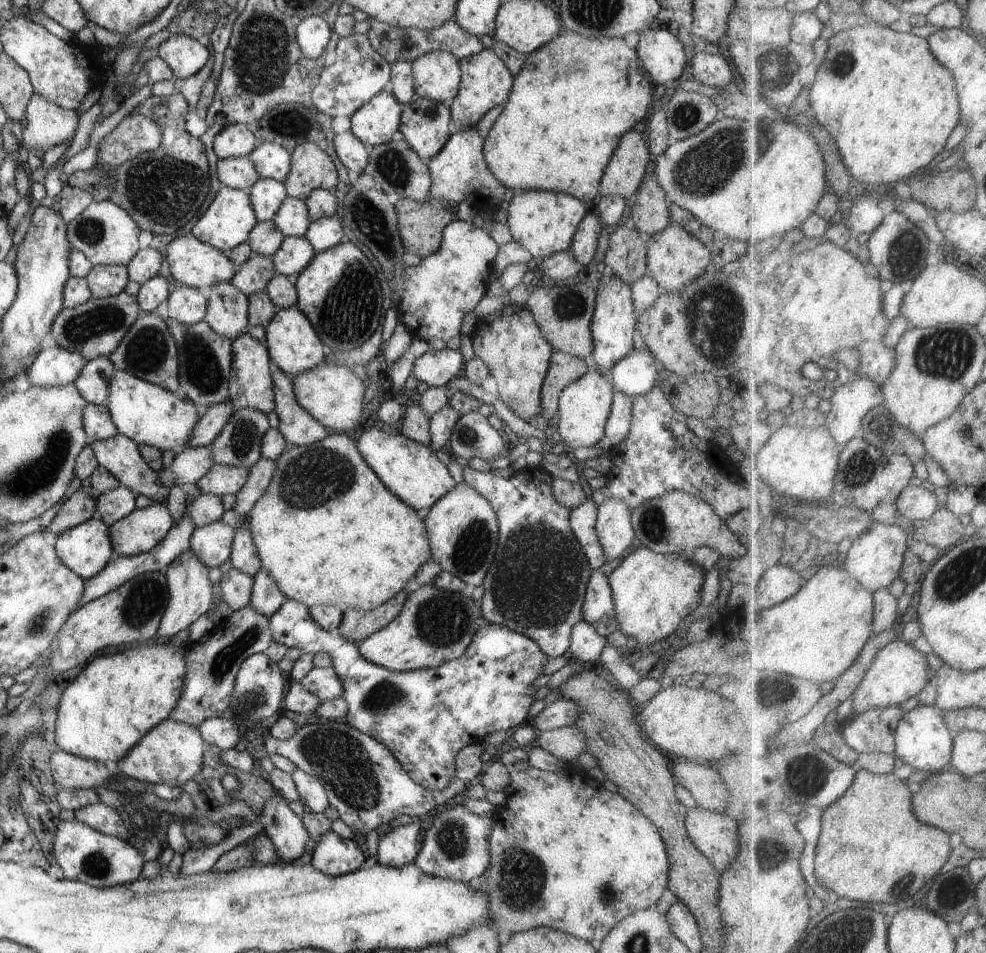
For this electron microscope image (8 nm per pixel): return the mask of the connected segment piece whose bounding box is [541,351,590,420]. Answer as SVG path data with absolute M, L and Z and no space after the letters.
M553 351L548 372L541 388L542 416L550 420L558 416L559 396L565 386L584 376L590 368L589 361Z

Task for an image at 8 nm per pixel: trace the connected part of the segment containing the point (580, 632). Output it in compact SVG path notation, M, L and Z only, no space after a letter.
M582 618L572 627L568 657L577 663L594 666L599 663L606 642L606 637Z

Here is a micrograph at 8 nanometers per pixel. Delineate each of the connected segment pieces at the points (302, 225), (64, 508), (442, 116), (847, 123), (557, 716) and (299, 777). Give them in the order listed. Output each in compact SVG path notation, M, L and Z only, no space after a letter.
M287 196L274 215L273 222L285 237L304 237L311 223L305 200Z
M82 487L60 506L58 514L48 524L44 534L52 540L62 532L66 532L94 516L97 516L96 498L92 496L90 490Z
M417 97L403 105L399 137L427 161L444 148L450 138L451 112L447 104Z
M872 22L872 24L864 25L864 26L857 26L854 28L851 28L850 30L845 30L840 33L835 34L829 41L829 50L826 54L826 58L822 64L822 66L819 68L819 71L817 72L816 78L810 78L810 80L815 80L815 83L812 84L806 84L804 87L804 92L802 94L810 94L811 96L811 106L815 109L815 112L818 114L816 118L827 128L830 129L832 134L836 136L836 140L838 140L838 146L840 146L840 150L842 150L842 154L844 156L844 160L850 168L853 176L860 182L865 183L865 187L869 188L873 185L877 184L896 184L896 182L900 182L900 180L908 180L908 176L913 176L916 174L916 172L920 172L920 170L924 170L926 166L930 166L934 160L936 160L936 156L940 154L940 152L944 152L946 148L946 144L948 144L948 140L950 140L950 136L952 136L952 132L960 126L960 121L963 117L963 103L962 98L960 98L959 90L957 88L957 80L954 72L952 72L951 68L948 68L935 54L931 47L931 42L928 40L928 38L923 38L920 36L916 36L916 34L913 33L906 33L906 32L898 32L894 30L894 28L889 28L886 25L880 25L878 23Z
M562 697L557 702L546 705L546 708L536 718L529 720L529 723L539 733L574 726L578 722L578 716L580 716L578 704Z
M298 768L291 775L305 808L314 813L324 813L329 806L329 800L320 778Z

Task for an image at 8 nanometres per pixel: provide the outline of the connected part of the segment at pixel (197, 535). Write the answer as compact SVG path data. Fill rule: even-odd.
M223 521L196 527L189 540L189 550L200 558L204 566L220 566L230 558L234 534L235 529Z

